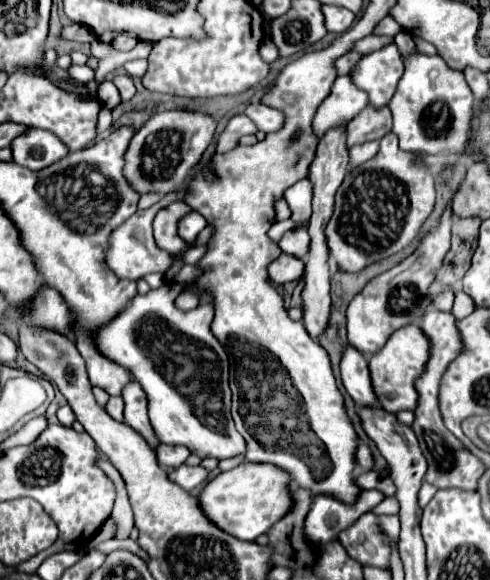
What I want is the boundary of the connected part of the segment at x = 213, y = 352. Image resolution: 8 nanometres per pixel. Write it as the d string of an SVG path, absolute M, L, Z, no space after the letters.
M164 284L156 290L150 290L148 294L138 294L136 298L132 298L130 306L126 306L120 314L116 314L116 318L112 318L112 322L104 324L102 328L98 326L96 332L92 334L92 340L96 342L96 350L104 352L104 358L116 362L118 366L124 366L128 368L132 380L136 380L144 392L146 392L146 398L148 398L148 416L150 416L150 422L152 422L152 428L158 436L160 442L164 444L182 444L186 446L191 453L198 455L202 459L204 458L216 458L216 460L222 460L222 458L234 458L234 456L240 456L246 452L246 442L244 438L238 434L238 430L234 428L234 420L230 416L230 388L228 388L228 356L226 352L222 350L220 342L212 336L210 332L210 324L212 324L212 318L214 318L214 306L212 304L204 304L204 306L198 306L190 312L182 312L174 306L174 284Z

